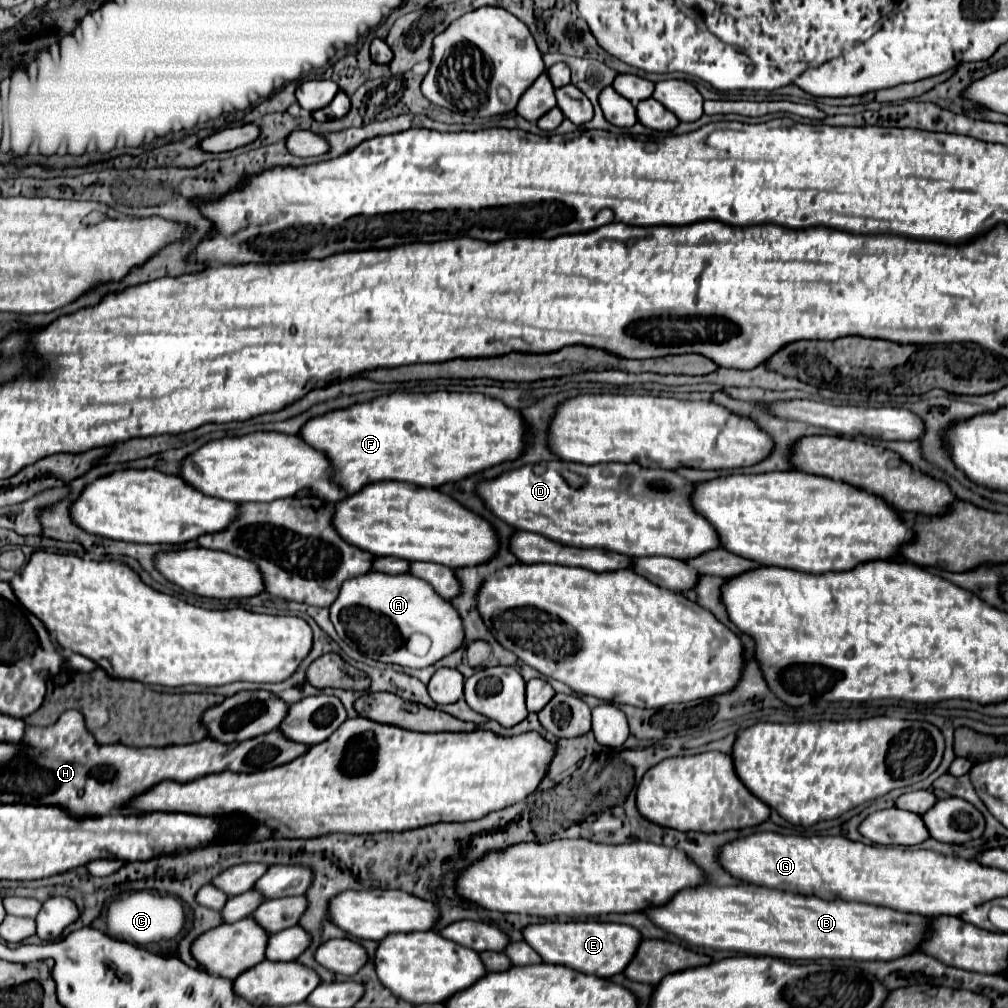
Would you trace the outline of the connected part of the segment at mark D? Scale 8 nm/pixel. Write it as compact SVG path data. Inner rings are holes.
M551 460L551 462L537 462L537 464L527 464L527 466L521 466L521 468L515 468L515 470L507 470L503 474L499 474L497 478L493 480L481 480L477 484L477 496L483 500L485 508L491 510L499 520L507 522L509 526L517 528L517 530L527 530L527 532L539 532L551 540L559 540L561 544L571 544L571 546L581 546L581 548L611 548L611 552L623 552L625 556L669 556L669 558L677 558L677 560L687 560L691 556L699 556L707 550L715 550L719 548L719 540L715 538L715 530L711 528L711 524L701 518L699 514L693 512L687 496L691 494L693 490L693 484L685 478L681 478L679 474L671 472L671 470L661 470L661 468L643 468L639 464L595 464L595 466L583 466L583 464L567 464L567 462L561 462L561 460ZM569 470L569 472L577 472L579 476L585 478L585 484L579 486L579 488L573 488L565 478L563 478L563 472ZM623 472L631 472L633 474L633 482L629 486L619 486L619 476Z

